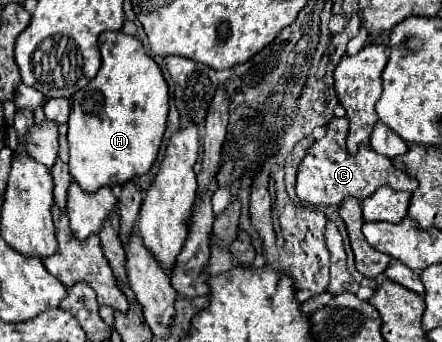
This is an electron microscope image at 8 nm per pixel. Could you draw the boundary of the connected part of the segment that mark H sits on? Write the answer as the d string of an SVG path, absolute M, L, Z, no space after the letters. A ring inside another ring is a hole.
M106 31L98 37L102 53L102 67L84 89L72 97L72 109L68 119L68 145L70 145L70 175L88 193L100 187L114 187L132 181L138 175L146 175L158 159L162 137L168 121L168 85L154 63L146 55L146 49L136 37L124 35L122 31Z

